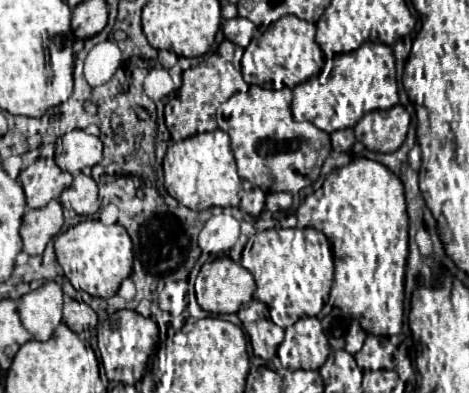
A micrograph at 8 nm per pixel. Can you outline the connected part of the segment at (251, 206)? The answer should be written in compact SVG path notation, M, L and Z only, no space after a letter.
M243 182L243 190L241 190L241 204L239 208L251 216L259 216L265 208L265 194L261 188Z

